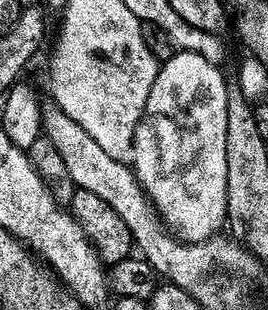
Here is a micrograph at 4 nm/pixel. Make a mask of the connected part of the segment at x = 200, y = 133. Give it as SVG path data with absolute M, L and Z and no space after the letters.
M184 50L174 51L170 60L164 61L158 67L157 77L151 86L151 94L147 94L147 106L141 115L139 126L135 126L133 143L131 145L131 167L137 176L137 181L143 186L143 190L149 195L151 203L157 207L157 212L161 215L161 221L166 228L173 233L179 240L185 241L186 244L194 244L200 240L216 235L222 231L226 223L225 215L227 214L227 102L231 91L230 85L225 85L225 76L221 73L222 69L218 65L207 62L203 54L186 52Z

